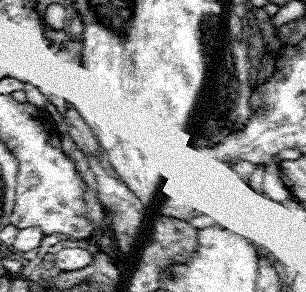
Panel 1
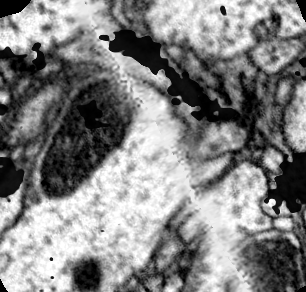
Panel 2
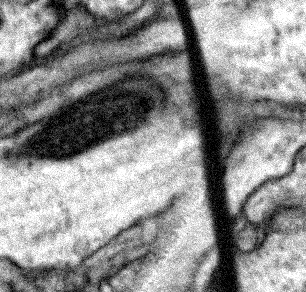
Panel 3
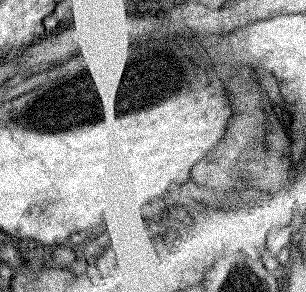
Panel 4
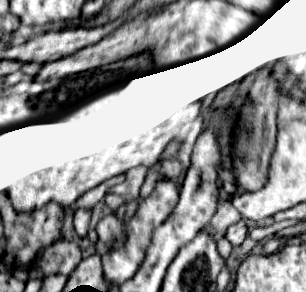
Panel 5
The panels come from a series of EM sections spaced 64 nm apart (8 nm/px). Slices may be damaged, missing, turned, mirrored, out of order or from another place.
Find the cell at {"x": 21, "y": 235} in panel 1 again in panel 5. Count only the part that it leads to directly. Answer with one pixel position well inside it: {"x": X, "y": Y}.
{"x": 237, "y": 234}

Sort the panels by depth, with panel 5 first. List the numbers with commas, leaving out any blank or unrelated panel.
5, 3, 4, 2, 1

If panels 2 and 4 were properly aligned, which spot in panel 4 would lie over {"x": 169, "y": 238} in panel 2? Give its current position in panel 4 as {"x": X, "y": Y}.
{"x": 153, "y": 215}

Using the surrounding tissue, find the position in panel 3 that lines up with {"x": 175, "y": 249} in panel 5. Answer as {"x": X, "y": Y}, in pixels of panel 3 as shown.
{"x": 200, "y": 254}

